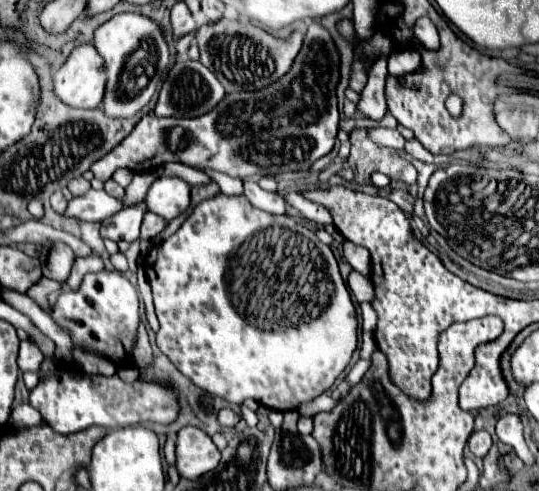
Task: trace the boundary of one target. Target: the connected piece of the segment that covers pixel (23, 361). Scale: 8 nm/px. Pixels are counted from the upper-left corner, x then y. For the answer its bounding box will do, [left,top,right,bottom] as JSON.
[17,339,44,372]

